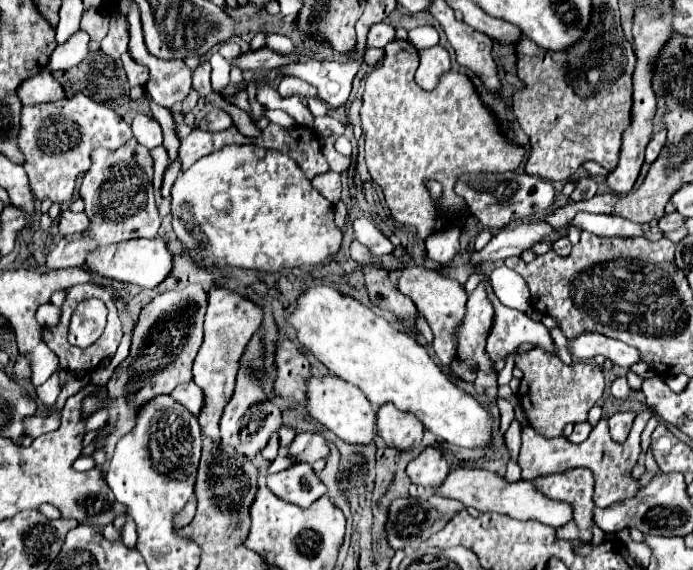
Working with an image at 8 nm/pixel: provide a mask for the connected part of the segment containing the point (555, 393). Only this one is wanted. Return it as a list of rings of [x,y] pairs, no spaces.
[[[536,349],[518,353],[514,361],[516,367],[522,369],[524,373],[516,397],[528,417],[528,423],[544,437],[560,437],[566,423],[586,421],[590,407],[602,397],[604,373],[598,365],[590,363],[564,365],[558,357]]]

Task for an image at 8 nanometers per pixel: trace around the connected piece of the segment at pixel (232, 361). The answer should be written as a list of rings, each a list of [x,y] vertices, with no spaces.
[[[212,289],[208,293],[208,311],[204,321],[204,343],[194,359],[194,383],[204,391],[204,407],[198,415],[198,423],[202,427],[204,437],[214,439],[214,443],[220,443],[220,415],[224,407],[228,405],[228,399],[232,399],[234,393],[234,381],[238,373],[238,361],[250,341],[250,337],[256,333],[262,319],[262,311],[244,297],[224,291],[224,289]]]

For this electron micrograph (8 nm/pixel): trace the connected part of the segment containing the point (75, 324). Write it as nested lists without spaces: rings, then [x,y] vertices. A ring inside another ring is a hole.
[[[100,299],[82,301],[72,313],[68,328],[68,342],[86,348],[96,342],[106,325],[106,305]]]

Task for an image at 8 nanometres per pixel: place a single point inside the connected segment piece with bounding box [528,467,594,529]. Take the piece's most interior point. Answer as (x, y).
(576, 486)

